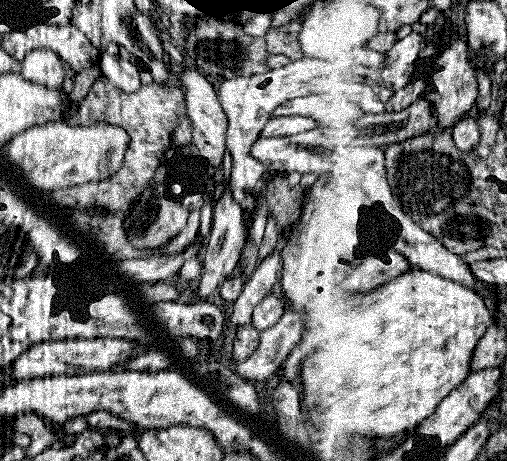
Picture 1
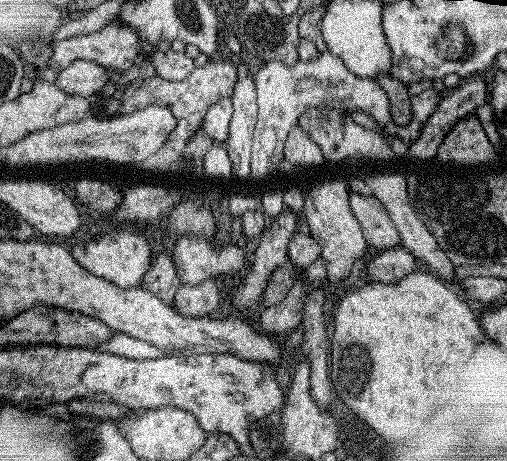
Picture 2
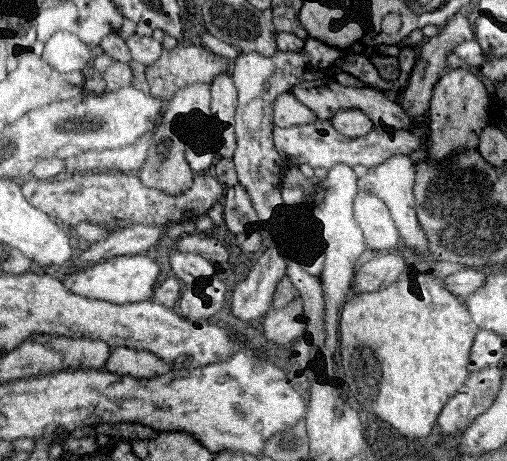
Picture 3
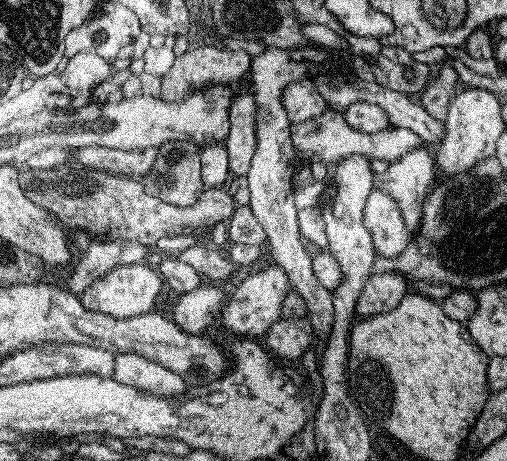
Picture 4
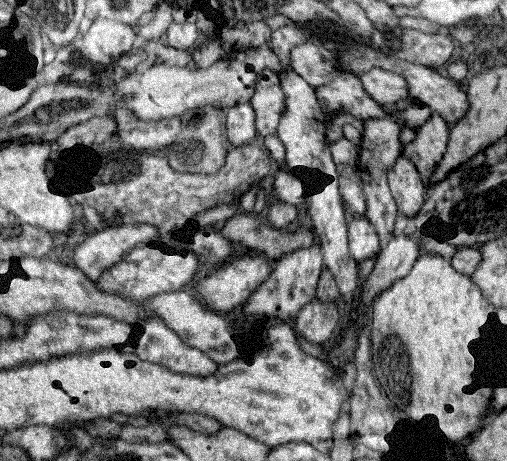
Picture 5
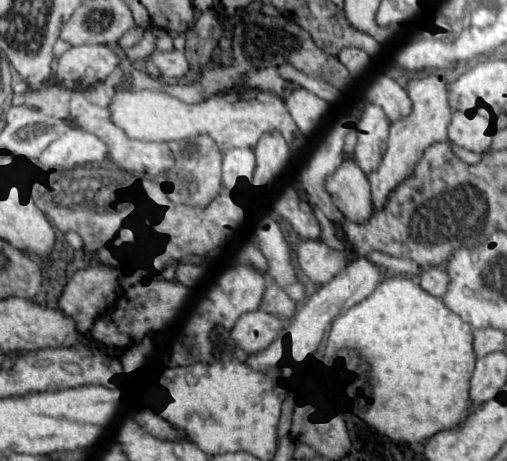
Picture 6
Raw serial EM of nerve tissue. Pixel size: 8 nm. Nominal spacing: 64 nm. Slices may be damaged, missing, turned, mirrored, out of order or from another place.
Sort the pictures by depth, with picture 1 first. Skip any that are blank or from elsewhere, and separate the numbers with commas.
1, 2, 3, 4, 5, 6

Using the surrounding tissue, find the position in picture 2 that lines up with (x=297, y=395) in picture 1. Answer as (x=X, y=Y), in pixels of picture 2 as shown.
(x=325, y=343)

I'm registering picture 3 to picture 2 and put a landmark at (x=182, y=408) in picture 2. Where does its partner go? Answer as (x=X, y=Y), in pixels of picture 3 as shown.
(x=187, y=427)

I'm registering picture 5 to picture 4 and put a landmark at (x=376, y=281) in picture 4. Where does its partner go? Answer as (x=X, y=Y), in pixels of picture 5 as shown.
(x=397, y=244)

